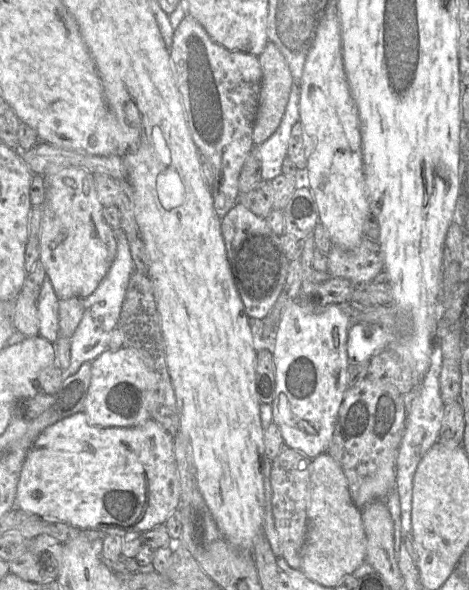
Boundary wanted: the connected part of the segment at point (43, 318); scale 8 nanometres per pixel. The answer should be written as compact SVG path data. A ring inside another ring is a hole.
M46 275L37 298L39 336L42 336L53 344L59 337L59 301L60 299L58 299L54 291L50 278Z

